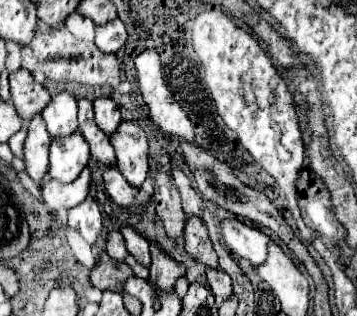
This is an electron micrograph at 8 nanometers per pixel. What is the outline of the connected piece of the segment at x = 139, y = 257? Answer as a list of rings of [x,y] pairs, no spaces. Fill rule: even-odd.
[[[121,228],[121,234],[125,238],[125,244],[127,244],[127,252],[145,268],[149,268],[149,242],[137,234],[135,230],[131,228]]]

